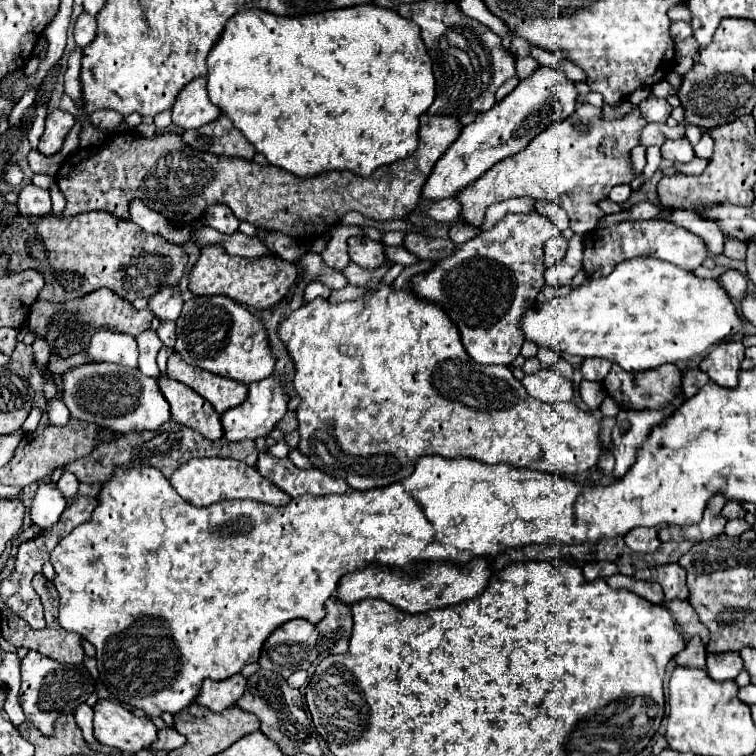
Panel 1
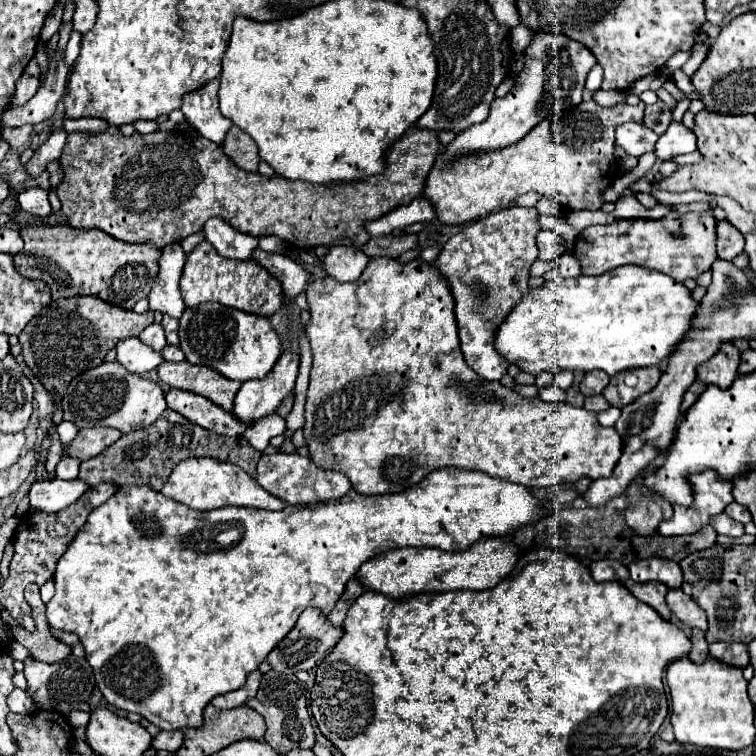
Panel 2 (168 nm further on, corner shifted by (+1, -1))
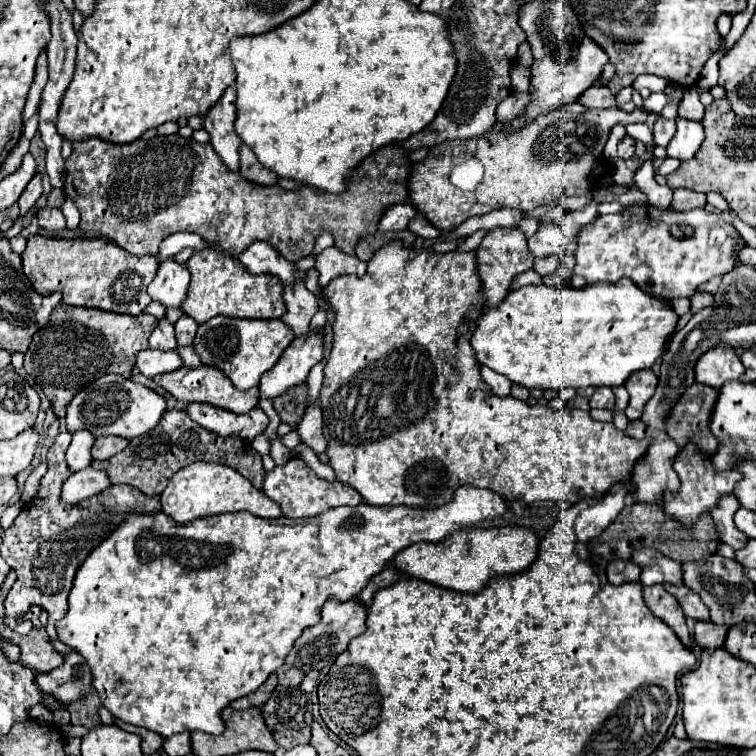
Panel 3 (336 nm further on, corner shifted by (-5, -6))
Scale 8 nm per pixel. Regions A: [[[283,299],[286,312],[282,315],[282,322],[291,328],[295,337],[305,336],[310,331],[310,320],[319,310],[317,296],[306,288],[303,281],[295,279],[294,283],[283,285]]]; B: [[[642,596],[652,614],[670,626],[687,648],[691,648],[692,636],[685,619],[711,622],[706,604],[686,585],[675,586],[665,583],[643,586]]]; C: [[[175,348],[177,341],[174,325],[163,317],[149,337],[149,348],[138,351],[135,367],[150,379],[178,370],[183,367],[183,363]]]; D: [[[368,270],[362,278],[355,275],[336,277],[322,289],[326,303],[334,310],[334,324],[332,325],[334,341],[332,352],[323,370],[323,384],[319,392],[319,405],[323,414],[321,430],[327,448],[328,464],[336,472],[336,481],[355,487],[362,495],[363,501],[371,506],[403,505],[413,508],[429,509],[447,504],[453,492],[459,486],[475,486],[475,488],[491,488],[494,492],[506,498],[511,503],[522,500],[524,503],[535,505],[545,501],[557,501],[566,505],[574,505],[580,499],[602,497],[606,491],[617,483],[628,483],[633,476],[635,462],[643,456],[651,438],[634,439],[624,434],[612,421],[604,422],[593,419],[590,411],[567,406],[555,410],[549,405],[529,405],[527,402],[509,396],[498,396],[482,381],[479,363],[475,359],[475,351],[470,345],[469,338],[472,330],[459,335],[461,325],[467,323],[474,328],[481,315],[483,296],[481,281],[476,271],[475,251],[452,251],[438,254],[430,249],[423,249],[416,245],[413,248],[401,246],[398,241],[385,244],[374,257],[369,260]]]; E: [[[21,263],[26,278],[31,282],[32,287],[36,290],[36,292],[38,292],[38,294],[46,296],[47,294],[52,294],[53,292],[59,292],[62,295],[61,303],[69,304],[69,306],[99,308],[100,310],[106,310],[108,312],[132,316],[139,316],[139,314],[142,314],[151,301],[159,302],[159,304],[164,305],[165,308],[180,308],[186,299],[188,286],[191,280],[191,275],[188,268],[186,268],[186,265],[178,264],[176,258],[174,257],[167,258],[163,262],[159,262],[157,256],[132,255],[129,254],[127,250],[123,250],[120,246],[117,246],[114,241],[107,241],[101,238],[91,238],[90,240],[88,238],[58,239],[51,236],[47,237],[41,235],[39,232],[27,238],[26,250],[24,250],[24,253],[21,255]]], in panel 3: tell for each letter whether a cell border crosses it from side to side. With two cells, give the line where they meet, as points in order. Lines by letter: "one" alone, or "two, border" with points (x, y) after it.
A: one
B: two, border (663, 585), (678, 602), (685, 618)
C: two, border (149, 348), (162, 350), (175, 349)
D: one
E: two, border (160, 262), (146, 288), (151, 300)

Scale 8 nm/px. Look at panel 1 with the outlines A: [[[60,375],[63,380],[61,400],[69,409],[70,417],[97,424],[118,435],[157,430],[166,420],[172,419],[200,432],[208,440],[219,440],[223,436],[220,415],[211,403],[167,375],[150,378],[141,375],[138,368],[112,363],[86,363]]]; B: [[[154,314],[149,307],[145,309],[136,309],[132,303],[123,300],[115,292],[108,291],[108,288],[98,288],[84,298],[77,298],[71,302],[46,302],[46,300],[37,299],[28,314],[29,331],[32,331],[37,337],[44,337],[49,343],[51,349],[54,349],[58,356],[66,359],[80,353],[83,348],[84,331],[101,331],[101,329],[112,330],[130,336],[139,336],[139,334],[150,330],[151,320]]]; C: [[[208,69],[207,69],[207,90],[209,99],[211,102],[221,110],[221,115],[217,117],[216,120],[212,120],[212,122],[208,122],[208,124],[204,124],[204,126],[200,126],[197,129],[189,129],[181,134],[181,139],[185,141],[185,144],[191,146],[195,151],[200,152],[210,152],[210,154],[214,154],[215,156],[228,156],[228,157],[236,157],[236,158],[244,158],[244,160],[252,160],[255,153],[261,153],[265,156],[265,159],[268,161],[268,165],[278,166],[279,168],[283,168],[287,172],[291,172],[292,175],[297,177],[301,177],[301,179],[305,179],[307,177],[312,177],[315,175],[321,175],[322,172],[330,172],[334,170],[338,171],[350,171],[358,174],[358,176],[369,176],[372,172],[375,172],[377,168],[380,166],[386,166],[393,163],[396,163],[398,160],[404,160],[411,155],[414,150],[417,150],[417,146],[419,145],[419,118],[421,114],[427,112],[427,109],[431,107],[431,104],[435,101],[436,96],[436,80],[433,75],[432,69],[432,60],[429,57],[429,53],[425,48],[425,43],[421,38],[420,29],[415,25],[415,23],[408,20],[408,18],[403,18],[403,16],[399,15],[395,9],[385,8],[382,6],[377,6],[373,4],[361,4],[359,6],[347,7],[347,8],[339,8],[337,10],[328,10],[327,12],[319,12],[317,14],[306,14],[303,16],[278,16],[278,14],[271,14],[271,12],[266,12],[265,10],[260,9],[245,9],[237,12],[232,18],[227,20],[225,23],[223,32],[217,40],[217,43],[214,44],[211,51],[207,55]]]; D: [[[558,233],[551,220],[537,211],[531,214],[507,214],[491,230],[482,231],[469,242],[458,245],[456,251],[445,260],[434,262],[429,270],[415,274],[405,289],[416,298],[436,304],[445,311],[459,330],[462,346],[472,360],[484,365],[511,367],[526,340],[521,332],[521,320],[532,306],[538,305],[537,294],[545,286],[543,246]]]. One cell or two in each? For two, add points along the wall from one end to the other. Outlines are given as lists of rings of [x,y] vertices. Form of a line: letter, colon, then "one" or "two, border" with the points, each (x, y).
A: two, border (156, 379), (156, 384), (169, 406), (172, 418)
B: one
C: two, border (222, 113), (228, 117), (254, 147), (256, 152)
D: one

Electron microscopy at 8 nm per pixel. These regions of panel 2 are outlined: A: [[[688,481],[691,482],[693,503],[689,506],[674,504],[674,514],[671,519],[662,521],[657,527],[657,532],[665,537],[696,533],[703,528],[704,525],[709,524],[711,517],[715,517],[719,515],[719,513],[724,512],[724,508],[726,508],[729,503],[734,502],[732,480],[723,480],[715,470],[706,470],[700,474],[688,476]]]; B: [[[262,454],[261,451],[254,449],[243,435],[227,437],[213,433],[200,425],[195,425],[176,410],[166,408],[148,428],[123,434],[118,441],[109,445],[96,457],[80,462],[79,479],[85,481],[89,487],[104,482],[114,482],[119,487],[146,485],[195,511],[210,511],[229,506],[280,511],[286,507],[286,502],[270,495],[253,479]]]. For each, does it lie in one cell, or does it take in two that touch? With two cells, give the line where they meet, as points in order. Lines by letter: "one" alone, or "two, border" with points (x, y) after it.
A: one
B: two, border (252, 478), (235, 463), (212, 456), (196, 455), (184, 458), (171, 471), (160, 491)

